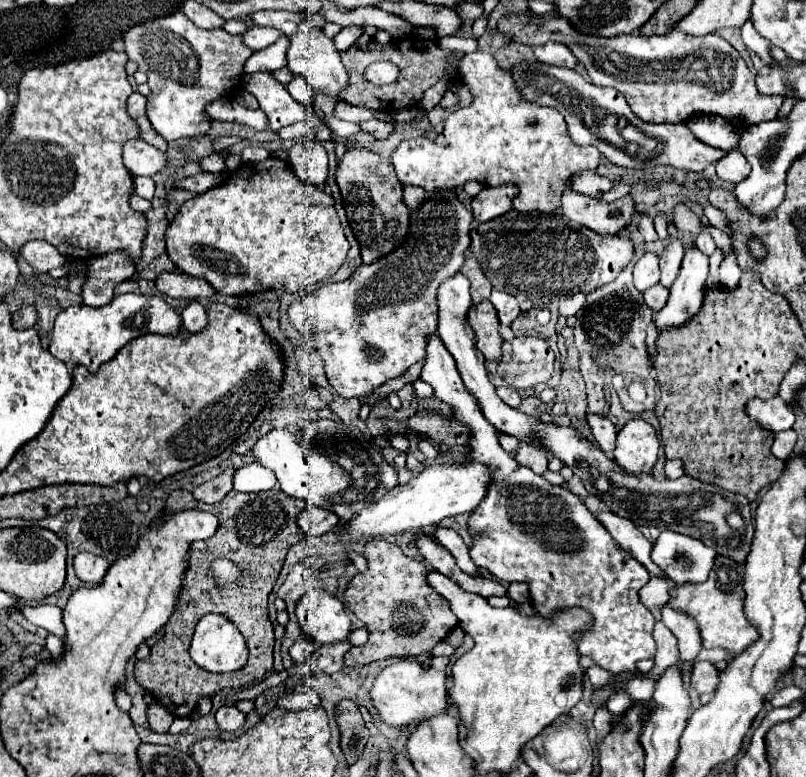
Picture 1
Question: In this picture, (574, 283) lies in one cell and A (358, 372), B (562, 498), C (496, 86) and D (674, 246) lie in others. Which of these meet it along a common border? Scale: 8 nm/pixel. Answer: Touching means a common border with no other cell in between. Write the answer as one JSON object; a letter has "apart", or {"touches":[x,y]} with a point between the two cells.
{"A":{"touches":[470,234]},"B":"apart","C":{"touches":[534,210]},"D":"apart"}

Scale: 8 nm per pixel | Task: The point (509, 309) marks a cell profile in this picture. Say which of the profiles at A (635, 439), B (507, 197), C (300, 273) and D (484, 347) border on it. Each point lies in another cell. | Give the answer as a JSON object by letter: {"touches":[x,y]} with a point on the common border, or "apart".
{"A":"apart","B":"apart","C":"apart","D":{"touches":[495,310]}}

